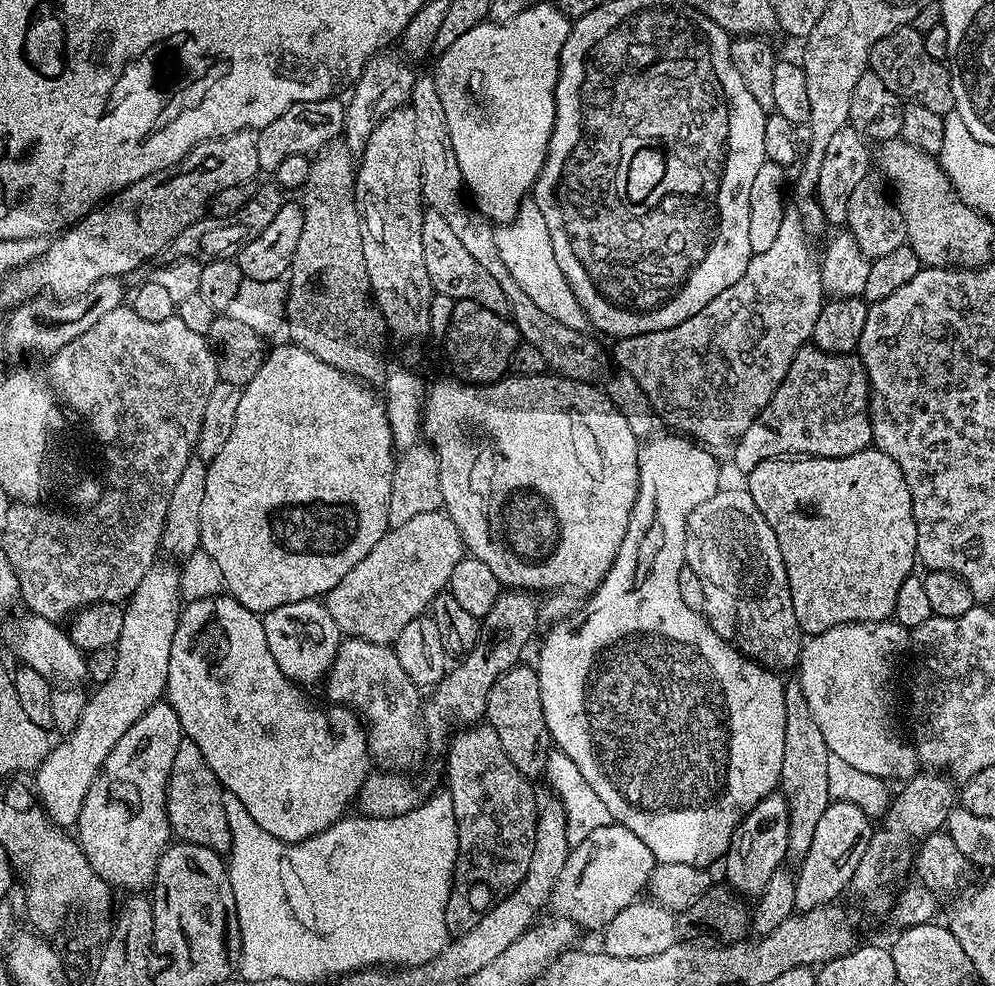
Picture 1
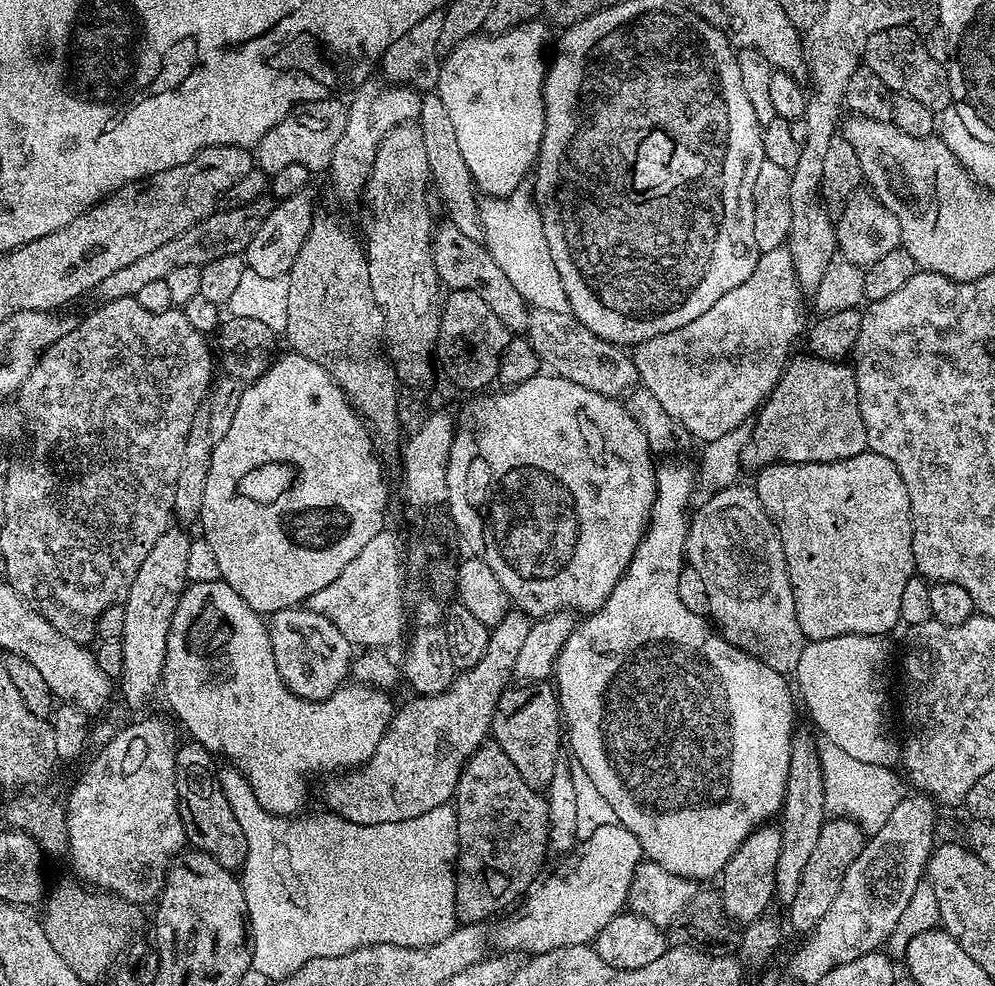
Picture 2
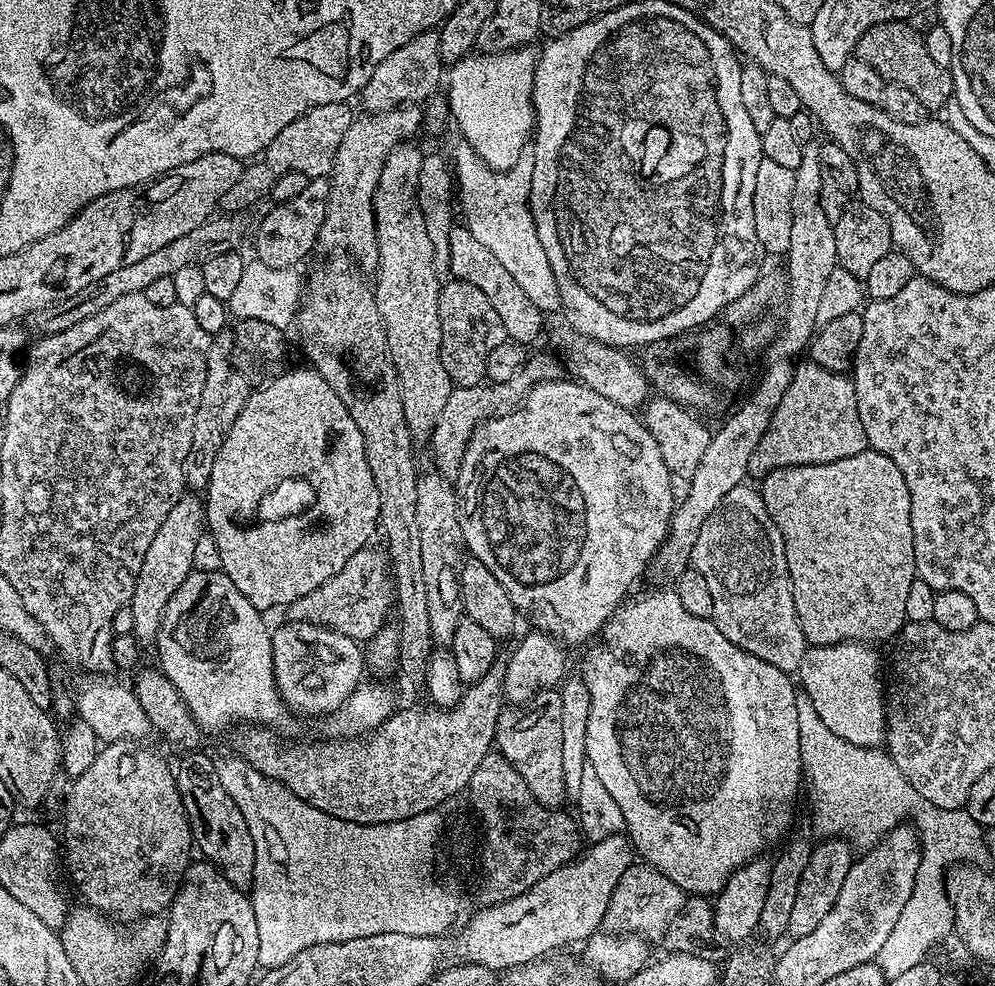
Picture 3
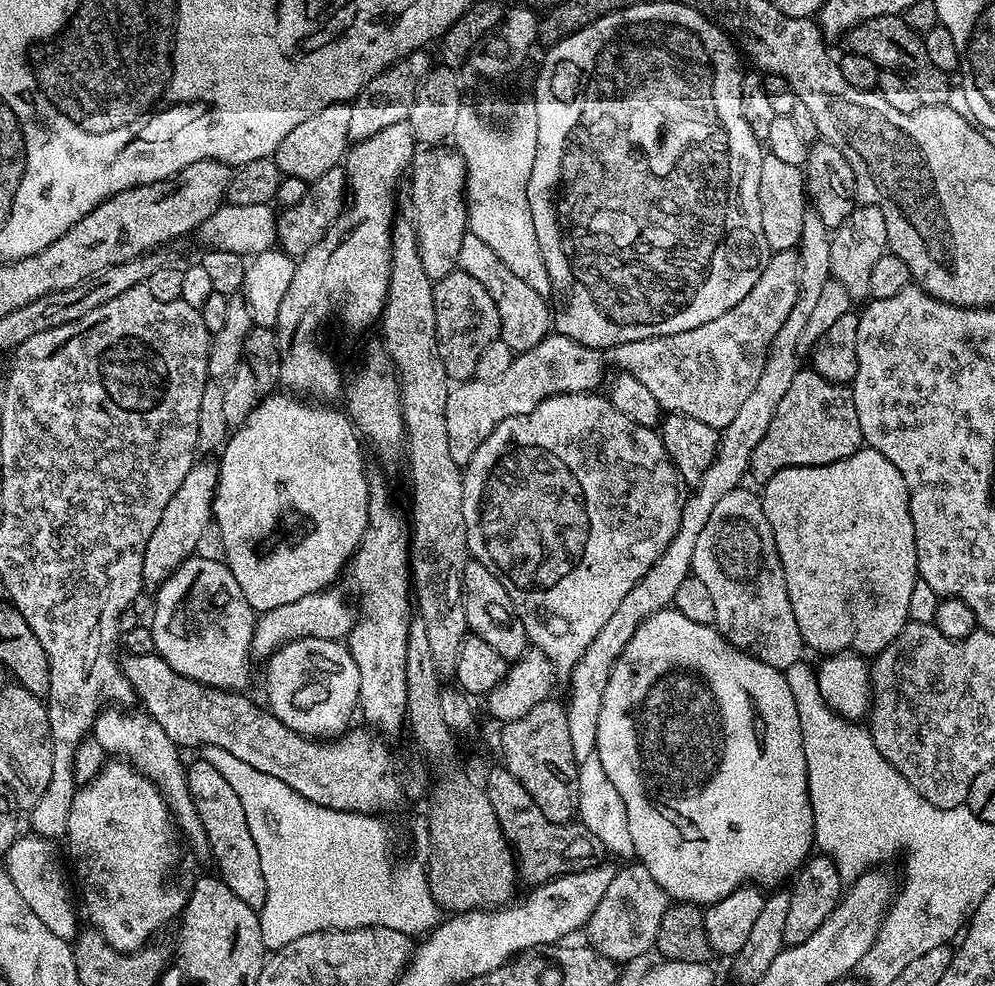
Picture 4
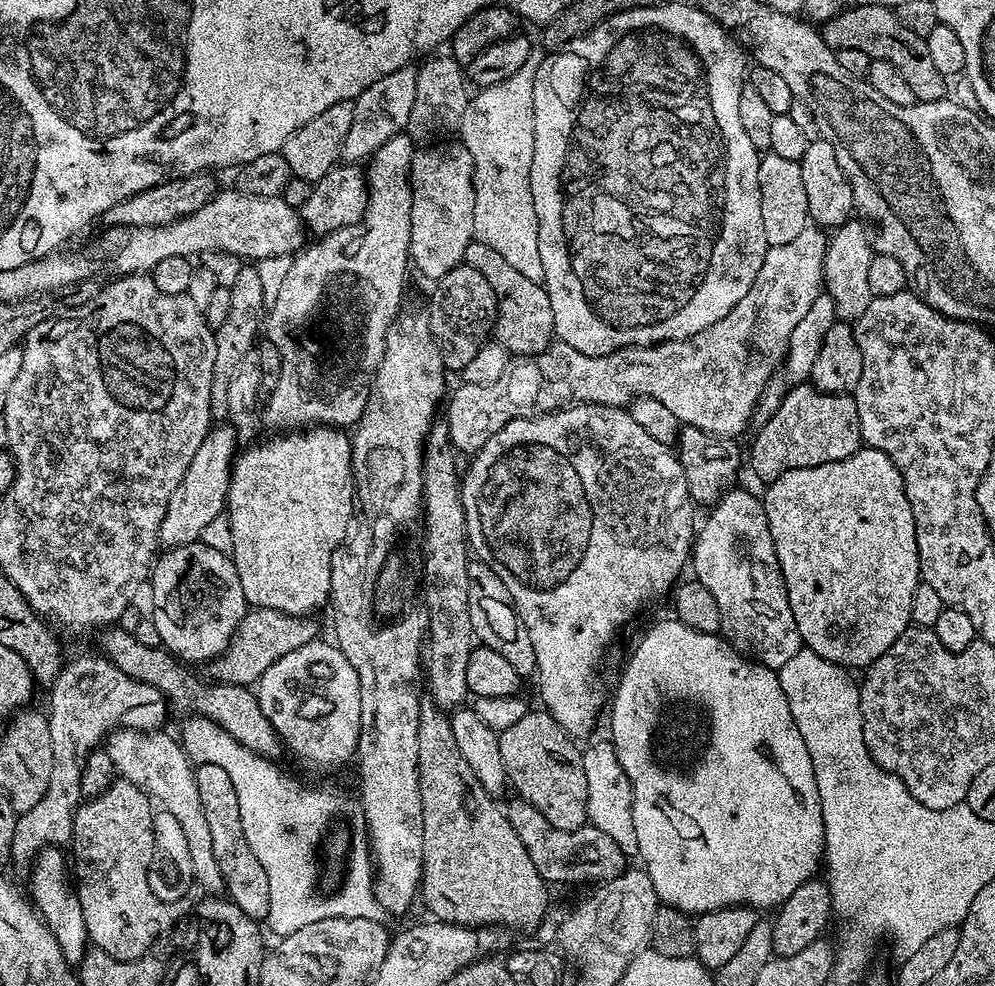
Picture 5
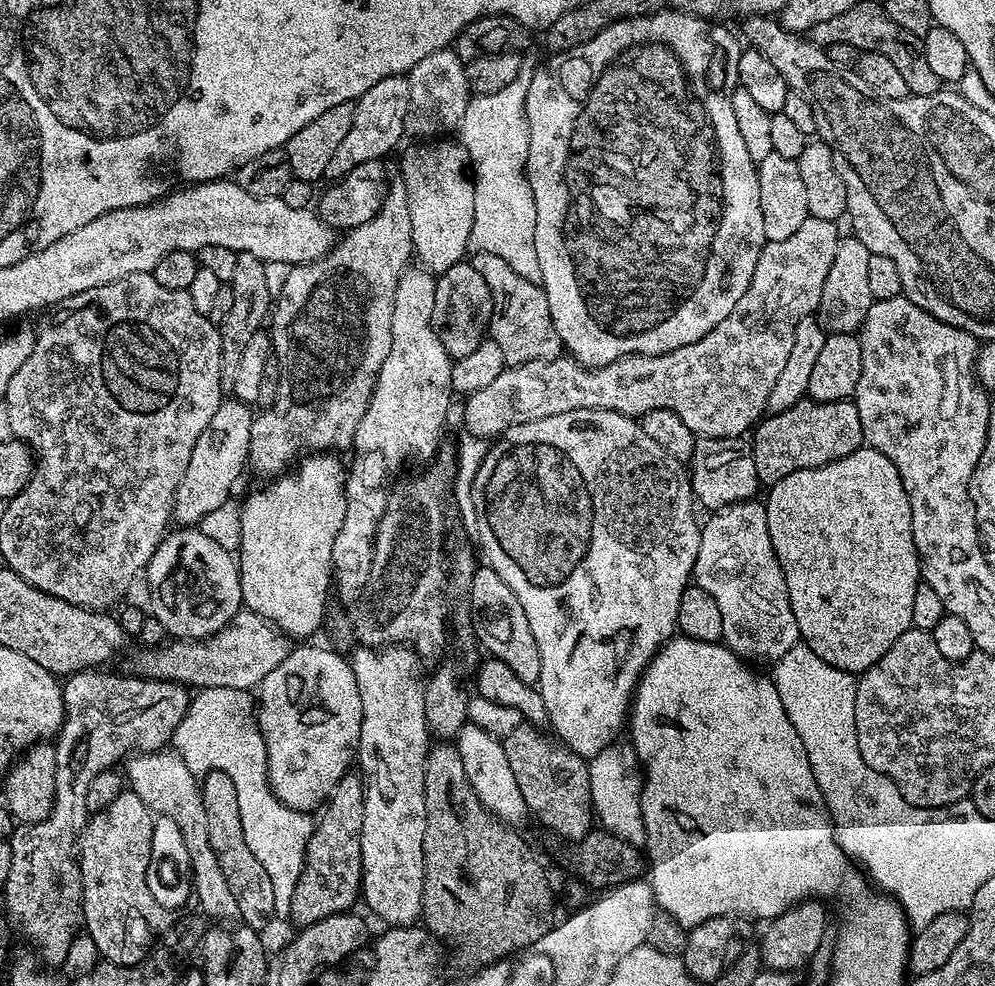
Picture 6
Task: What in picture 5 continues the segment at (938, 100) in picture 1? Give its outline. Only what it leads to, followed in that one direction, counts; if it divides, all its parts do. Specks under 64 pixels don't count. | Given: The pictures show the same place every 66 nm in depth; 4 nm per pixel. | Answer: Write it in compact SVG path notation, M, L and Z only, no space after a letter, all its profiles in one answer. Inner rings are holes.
M879 2L864 4L861 8L845 7L823 21L819 34L826 42L826 46L830 46L835 53L847 49L862 50L870 60L890 62L890 66L894 66L894 70L898 70L898 74L902 74L903 80L910 85L910 90L914 90L917 102L945 99L946 78L935 68L934 62L930 59L930 50L926 50L925 37L906 30L906 26L898 22L893 9L882 6Z

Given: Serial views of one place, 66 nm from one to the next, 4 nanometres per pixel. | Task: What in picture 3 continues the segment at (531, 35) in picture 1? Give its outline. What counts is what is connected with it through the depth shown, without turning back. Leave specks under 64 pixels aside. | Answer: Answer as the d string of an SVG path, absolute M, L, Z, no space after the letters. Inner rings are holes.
M525 46L522 48L512 48L509 52L480 52L479 54L469 54L464 56L457 64L451 65L446 72L446 88L448 84L448 92L446 91L446 99L449 105L449 111L456 120L460 123L460 132L463 143L471 146L479 156L484 159L484 163L490 168L496 169L498 172L506 172L514 166L514 162L518 162L521 152L529 147L530 141L534 136L536 126L536 111L532 105L532 91L534 90L534 78L536 77L536 62L538 59L535 51L531 52L531 47Z

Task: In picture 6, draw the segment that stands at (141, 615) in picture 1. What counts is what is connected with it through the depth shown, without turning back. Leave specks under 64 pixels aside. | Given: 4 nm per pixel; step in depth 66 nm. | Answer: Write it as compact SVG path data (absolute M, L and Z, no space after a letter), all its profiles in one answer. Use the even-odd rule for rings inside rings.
M228 398L218 406L214 418L203 430L190 454L190 464L186 467L185 477L178 483L176 500L173 502L172 517L177 525L199 525L210 510L218 510L233 495L232 487L243 474L252 451L253 409L235 398Z

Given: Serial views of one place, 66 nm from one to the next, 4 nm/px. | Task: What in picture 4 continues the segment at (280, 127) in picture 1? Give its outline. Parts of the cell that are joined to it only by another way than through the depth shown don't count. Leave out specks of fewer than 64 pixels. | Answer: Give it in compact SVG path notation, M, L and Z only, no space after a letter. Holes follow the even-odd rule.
M348 102L331 104L326 106L326 110L318 110L318 114L310 114L306 122L301 122L295 130L290 130L290 134L282 138L274 157L281 174L311 182L322 178L326 170L337 167L350 147L348 135L351 109L351 103Z

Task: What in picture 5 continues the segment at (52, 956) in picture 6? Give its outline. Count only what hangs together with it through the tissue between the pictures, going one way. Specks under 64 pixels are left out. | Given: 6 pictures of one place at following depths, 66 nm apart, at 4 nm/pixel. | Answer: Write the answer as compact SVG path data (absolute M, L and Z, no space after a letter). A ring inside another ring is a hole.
M106 658L72 660L63 665L58 678L51 681L52 701L46 707L50 726L50 750L54 750L54 766L50 766L50 786L37 805L19 813L14 826L11 863L31 865L44 848L68 846L72 843L74 818L82 803L80 783L82 766L90 753L101 747L108 733L117 728L133 728L154 732L165 727L170 705L156 688L141 686Z

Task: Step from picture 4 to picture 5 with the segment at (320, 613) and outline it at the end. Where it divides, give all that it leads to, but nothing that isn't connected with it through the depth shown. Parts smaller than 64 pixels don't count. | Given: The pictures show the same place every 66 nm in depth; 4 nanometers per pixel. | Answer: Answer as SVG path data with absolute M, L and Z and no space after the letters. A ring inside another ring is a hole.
M249 607L223 654L207 661L207 679L217 684L255 685L262 674L266 674L266 670L278 662L278 658L290 654L290 650L298 650L298 646L306 646L317 636L316 624L308 616L291 616L269 608Z

